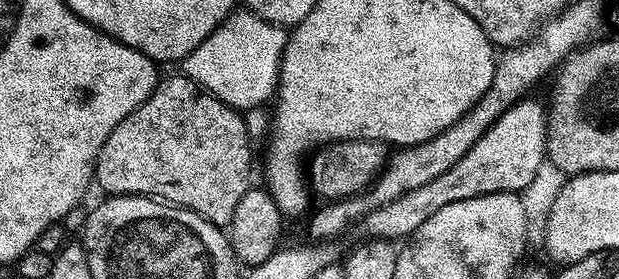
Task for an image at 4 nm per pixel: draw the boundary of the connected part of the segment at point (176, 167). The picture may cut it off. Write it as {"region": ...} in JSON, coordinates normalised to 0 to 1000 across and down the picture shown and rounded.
{"region":[[[284,272],[273,276],[268,290],[267,280],[255,287],[254,323],[223,391],[215,391],[212,412],[205,412],[205,427],[199,427],[199,441],[192,441],[192,455],[186,455],[186,470],[179,470],[179,484],[173,484],[173,513],[166,513],[157,559],[155,659],[163,659],[165,695],[170,699],[213,699],[258,713],[275,735],[284,735],[289,749],[307,749],[315,771],[339,792],[342,806],[368,814],[376,781],[380,728],[386,728],[386,713],[393,713],[393,699],[405,674],[402,631],[409,620],[409,534],[402,523],[402,462],[396,452],[394,427],[389,423],[394,416],[384,394],[372,391],[352,348],[342,348],[305,276]]]}

